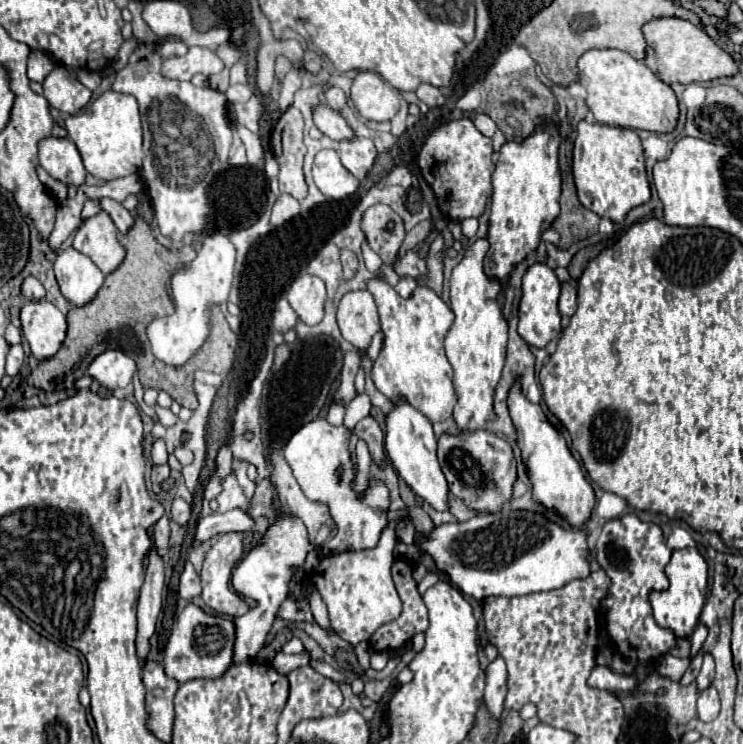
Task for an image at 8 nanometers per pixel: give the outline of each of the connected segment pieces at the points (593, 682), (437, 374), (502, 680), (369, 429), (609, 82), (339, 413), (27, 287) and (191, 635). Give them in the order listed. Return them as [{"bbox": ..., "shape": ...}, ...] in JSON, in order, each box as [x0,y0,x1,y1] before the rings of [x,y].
[{"bbox":[587,667,635,693],"shape":[[[595,667],[587,679],[587,685],[589,687],[595,687],[595,689],[607,689],[607,691],[621,691],[621,693],[629,693],[635,689],[635,679],[631,677],[625,677],[625,675],[619,675],[619,673],[613,673],[611,669],[607,667]]]},{"bbox":[367,279,457,421],"shape":[[[369,279],[367,291],[375,299],[381,317],[381,331],[385,335],[381,355],[373,363],[375,387],[391,401],[403,397],[429,421],[449,419],[457,397],[453,389],[453,369],[445,357],[443,339],[453,323],[453,311],[433,289],[423,285],[419,285],[409,299],[401,299],[395,289],[381,279]]]},{"bbox":[485,655,507,719],"shape":[[[497,655],[495,661],[491,661],[485,669],[487,675],[487,685],[485,685],[485,705],[491,711],[491,715],[495,719],[501,717],[503,711],[503,701],[507,695],[507,669],[505,669],[505,661],[503,657]]]},{"bbox":[355,417,385,465],"shape":[[[365,417],[355,425],[355,433],[369,445],[371,457],[377,465],[385,463],[385,447],[383,447],[383,431],[373,417]]]},{"bbox":[577,49,679,133],"shape":[[[589,49],[579,57],[577,69],[579,83],[587,91],[587,107],[597,123],[655,133],[665,133],[675,127],[679,117],[677,97],[673,89],[657,79],[643,61],[637,61],[619,49]]]},{"bbox":[327,405,347,425],"shape":[[[331,405],[331,409],[329,409],[329,415],[327,415],[327,421],[331,423],[331,425],[341,425],[343,423],[343,417],[345,417],[345,409],[347,409],[347,405]]]},{"bbox":[21,277,45,301],"shape":[[[27,277],[27,279],[23,281],[21,291],[23,291],[23,295],[25,295],[29,301],[35,301],[35,299],[43,299],[43,297],[45,297],[43,285],[39,283],[39,279],[33,279],[33,277]]]},{"bbox":[163,603,235,683],"shape":[[[189,603],[177,617],[171,637],[165,645],[163,669],[165,675],[185,683],[191,679],[219,679],[233,665],[233,645],[235,645],[235,623],[219,615],[209,615],[197,605]]]}]

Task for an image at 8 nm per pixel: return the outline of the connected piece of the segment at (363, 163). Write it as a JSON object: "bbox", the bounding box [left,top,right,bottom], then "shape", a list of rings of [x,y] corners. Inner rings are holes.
{"bbox":[339,137,377,181],"shape":[[[355,137],[355,141],[341,141],[339,143],[339,155],[345,169],[349,169],[359,181],[363,181],[365,173],[371,169],[377,151],[371,139]]]}

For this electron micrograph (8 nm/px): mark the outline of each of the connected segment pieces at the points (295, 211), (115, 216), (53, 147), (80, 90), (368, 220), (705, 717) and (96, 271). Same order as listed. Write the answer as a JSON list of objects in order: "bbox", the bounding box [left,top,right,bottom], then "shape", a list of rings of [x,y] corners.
[{"bbox":[271,195,299,225],"shape":[[[281,195],[277,199],[277,203],[273,205],[273,213],[271,213],[271,225],[283,225],[285,221],[289,221],[291,217],[299,215],[299,201],[293,199],[291,195]]]},{"bbox":[101,199,135,233],"shape":[[[101,199],[101,209],[111,215],[113,223],[117,225],[117,229],[121,233],[127,233],[131,229],[131,225],[135,223],[135,215],[131,211],[127,211],[121,203],[113,201],[113,199]]]},{"bbox":[39,139,87,187],"shape":[[[43,139],[39,143],[39,165],[65,185],[79,187],[85,183],[87,171],[75,143],[69,139]]]},{"bbox":[43,65,91,115],"shape":[[[57,65],[45,77],[43,95],[51,107],[55,107],[67,115],[77,113],[91,99],[91,91],[81,81],[77,81],[77,77],[71,75],[69,69],[63,65]]]},{"bbox":[361,203,405,267],"shape":[[[377,203],[365,211],[361,229],[369,247],[383,259],[385,265],[393,267],[399,261],[399,247],[405,239],[403,219],[389,205]]]},{"bbox":[697,687,719,721],"shape":[[[713,687],[705,689],[697,699],[697,715],[701,721],[713,721],[719,715],[719,695]]]},{"bbox":[55,247,105,307],"shape":[[[75,247],[59,251],[55,259],[55,277],[61,293],[77,307],[89,303],[105,279],[101,269]]]}]

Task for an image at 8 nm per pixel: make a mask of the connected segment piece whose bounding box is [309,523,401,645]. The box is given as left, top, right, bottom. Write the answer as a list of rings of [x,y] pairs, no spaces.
[[[391,523],[391,527],[385,529],[383,539],[375,549],[327,555],[319,561],[317,569],[309,573],[311,585],[321,593],[321,599],[329,609],[333,631],[351,645],[357,645],[363,639],[371,639],[371,635],[381,625],[397,619],[401,613],[401,599],[391,579],[391,565],[395,561],[393,559],[395,539],[397,535]]]

